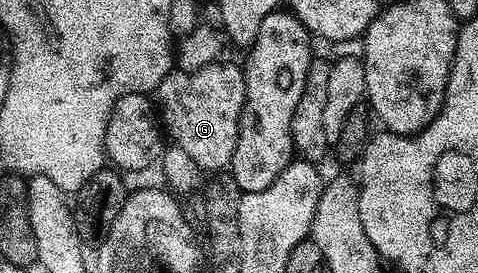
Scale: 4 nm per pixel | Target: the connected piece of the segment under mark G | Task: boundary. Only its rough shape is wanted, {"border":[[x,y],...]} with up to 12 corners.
{"border":[[215,61],[154,91],[171,144],[227,170],[246,79]]}

